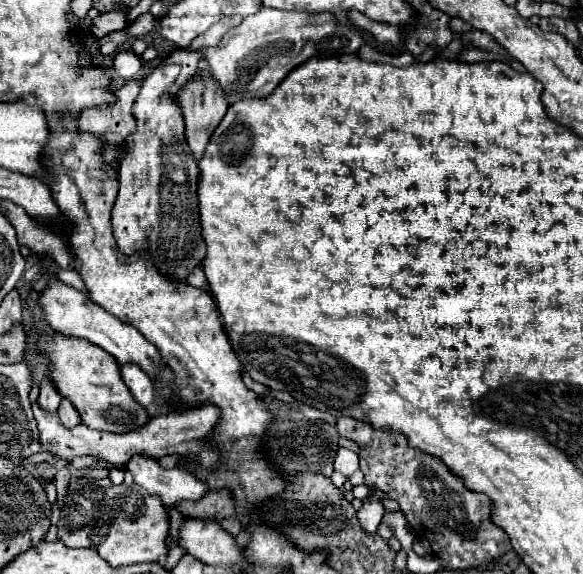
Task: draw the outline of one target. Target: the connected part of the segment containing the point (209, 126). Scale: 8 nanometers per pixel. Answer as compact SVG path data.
M208 73L196 77L196 81L188 81L178 99L186 121L188 145L196 161L200 161L210 135L228 111L228 101L224 101L224 93L216 89L216 81L212 81Z

